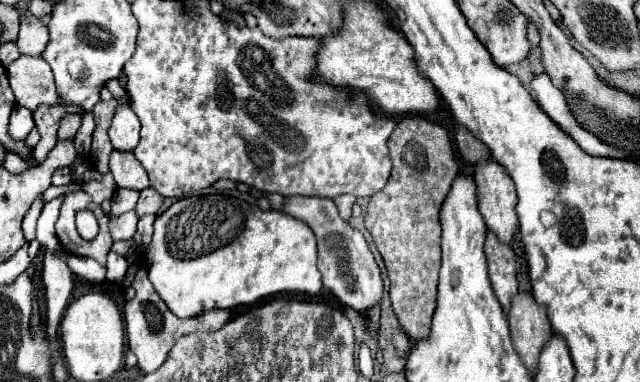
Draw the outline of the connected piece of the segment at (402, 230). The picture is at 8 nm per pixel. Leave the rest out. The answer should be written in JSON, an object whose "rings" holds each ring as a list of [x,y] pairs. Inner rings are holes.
{"rings":[[[406,117],[398,121],[396,129],[388,139],[390,159],[392,159],[392,177],[388,185],[370,197],[364,223],[368,233],[372,235],[376,249],[380,251],[388,279],[390,279],[390,299],[394,311],[398,315],[400,325],[410,333],[410,337],[420,337],[426,333],[426,325],[432,321],[432,313],[436,309],[436,289],[438,289],[438,271],[440,271],[440,239],[442,239],[442,225],[440,225],[440,207],[458,175],[458,163],[454,161],[454,151],[448,133],[422,117]]]}

